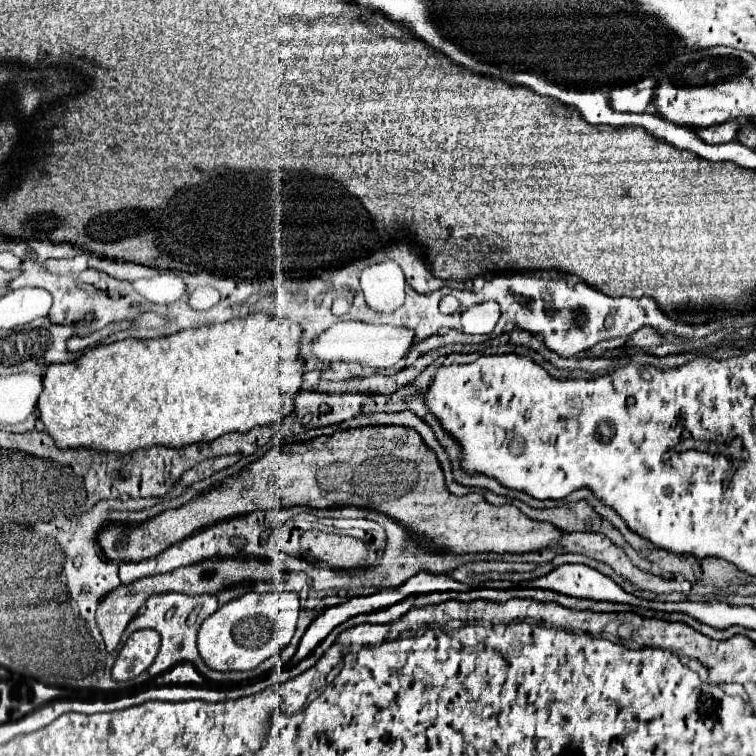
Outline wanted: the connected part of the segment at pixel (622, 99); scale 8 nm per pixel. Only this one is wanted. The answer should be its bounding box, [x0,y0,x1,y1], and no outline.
[609,77,653,113]

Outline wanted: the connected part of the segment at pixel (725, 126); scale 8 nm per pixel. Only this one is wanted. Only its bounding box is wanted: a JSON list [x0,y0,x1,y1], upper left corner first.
[695,121,739,143]

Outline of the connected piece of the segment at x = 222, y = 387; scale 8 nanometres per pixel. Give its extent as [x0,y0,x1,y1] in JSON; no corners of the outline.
[39,311,305,453]

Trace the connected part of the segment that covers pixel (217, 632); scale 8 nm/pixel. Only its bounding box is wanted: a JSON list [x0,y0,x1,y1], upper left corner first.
[197,591,299,671]

